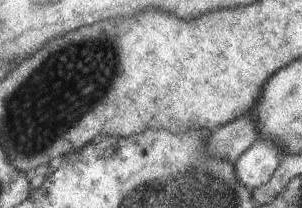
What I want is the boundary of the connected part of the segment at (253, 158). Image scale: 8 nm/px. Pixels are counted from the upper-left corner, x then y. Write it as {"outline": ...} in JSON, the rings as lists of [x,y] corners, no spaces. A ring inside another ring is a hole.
{"outline":[[[259,138],[240,158],[236,174],[246,184],[246,188],[254,190],[266,184],[278,168],[285,156],[284,149],[268,138]]]}

